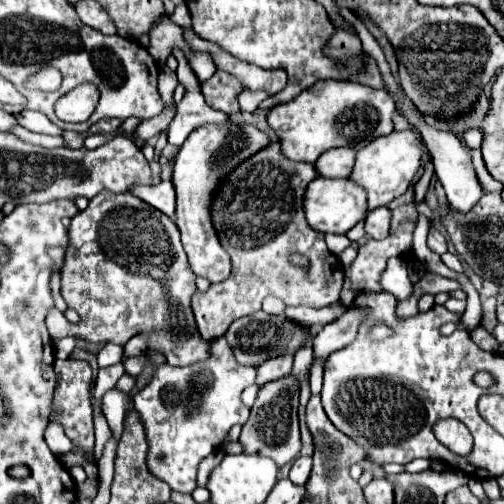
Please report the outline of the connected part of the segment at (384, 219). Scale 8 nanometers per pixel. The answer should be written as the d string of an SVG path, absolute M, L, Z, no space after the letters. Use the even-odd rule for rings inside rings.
M380 208L380 210L372 210L366 216L366 234L374 240L382 240L388 236L390 230L390 210L388 208Z

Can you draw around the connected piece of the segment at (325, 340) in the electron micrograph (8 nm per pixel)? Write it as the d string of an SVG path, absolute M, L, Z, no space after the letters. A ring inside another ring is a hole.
M348 310L334 322L320 328L320 332L314 338L314 358L326 362L330 352L344 348L356 338L358 326L362 322L364 314L358 310Z

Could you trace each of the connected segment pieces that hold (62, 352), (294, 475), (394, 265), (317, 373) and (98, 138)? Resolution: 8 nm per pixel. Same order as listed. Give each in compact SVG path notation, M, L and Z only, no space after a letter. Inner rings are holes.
M66 337L55 344L55 358L69 358L76 347L76 340L73 337Z
M300 456L296 458L296 462L292 464L292 470L290 470L290 480L294 484L306 484L306 480L310 478L310 472L312 472L312 458L310 456Z
M390 258L388 268L382 274L382 286L390 290L398 300L408 300L412 296L412 282L408 278L408 268L404 258Z
M314 362L310 368L310 390L312 394L320 394L322 388L322 362Z
M117 129L114 132L111 132L109 134L90 134L86 140L84 140L84 146L86 146L87 149L92 150L96 148L100 148L102 144L107 143L110 141L114 136L117 136L119 134L122 134L120 129Z

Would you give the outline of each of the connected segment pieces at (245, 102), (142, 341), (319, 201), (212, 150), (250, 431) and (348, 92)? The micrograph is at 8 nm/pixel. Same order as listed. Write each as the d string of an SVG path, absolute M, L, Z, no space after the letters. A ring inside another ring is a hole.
M244 90L241 94L239 94L238 102L242 110L247 112L253 112L255 111L255 108L257 108L259 104L268 97L270 97L270 95L265 91L263 92L263 90Z
M138 334L134 338L130 338L124 346L124 356L138 356L138 354L144 354L148 350L148 344L146 344L146 338L144 334Z
M314 178L304 194L304 212L308 224L318 232L346 234L352 226L364 220L366 208L366 190L358 184L352 184L350 178Z
M232 120L226 124L208 124L204 128L196 128L182 144L172 174L172 184L176 188L176 226L180 228L182 244L196 276L204 276L210 282L222 282L230 276L230 256L214 232L210 204L214 202L216 188L220 188L228 172L238 168L238 164L246 162L268 144L270 138L266 132L252 124L240 124Z
M284 376L284 380L274 380L260 388L258 400L250 412L250 420L244 424L242 434L240 434L244 452L268 456L278 466L284 466L286 462L298 456L300 452L298 396L300 396L300 380L296 376Z
M322 80L294 100L274 106L268 112L268 124L280 136L282 152L290 156L290 160L316 162L318 156L330 148L350 146L360 150L374 138L390 134L394 130L394 112L394 100L386 90L346 80Z

